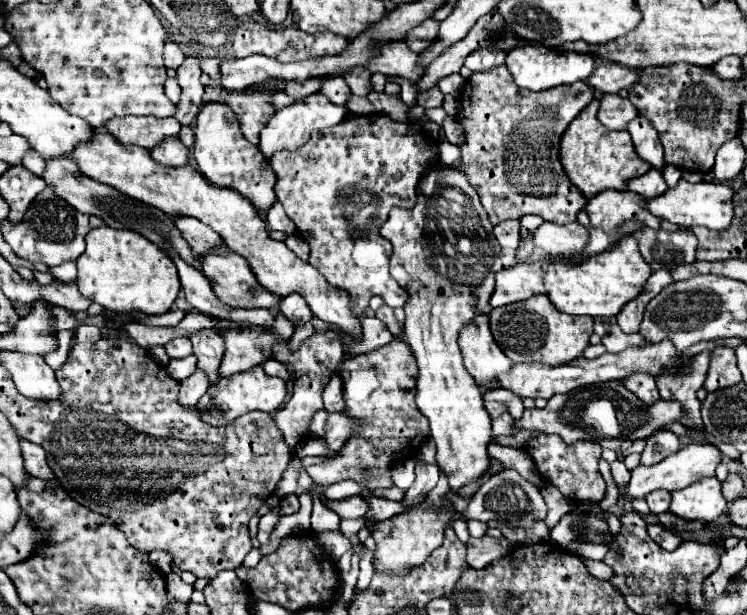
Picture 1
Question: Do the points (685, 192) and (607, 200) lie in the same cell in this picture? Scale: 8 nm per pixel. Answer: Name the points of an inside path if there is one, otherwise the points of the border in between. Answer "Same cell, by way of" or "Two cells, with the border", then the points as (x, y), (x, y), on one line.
Two cells, with the border (647, 200), (646, 209), (652, 215), (655, 215), (655, 218), (660, 218), (661, 220)

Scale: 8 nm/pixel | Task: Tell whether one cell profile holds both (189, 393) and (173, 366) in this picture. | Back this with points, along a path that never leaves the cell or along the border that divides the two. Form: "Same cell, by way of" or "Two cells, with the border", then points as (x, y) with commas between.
Two cells, with the border (180, 382), (190, 377), (190, 375), (193, 375), (194, 371), (197, 368)

